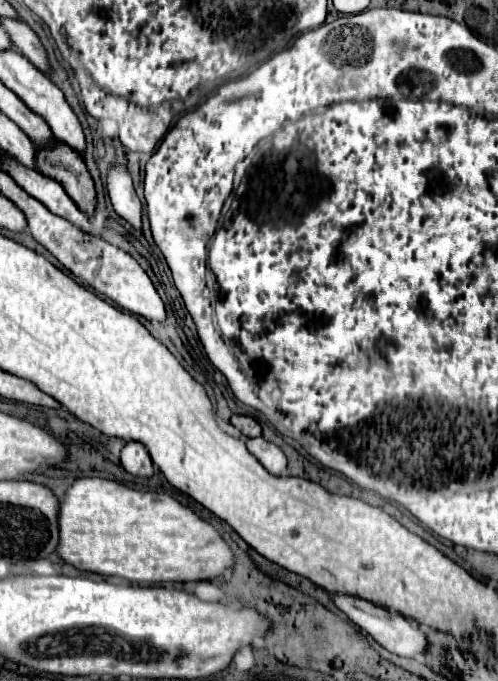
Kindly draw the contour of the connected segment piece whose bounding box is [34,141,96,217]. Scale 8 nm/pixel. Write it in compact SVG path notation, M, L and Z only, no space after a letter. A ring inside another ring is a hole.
M56 141L54 147L36 147L34 163L36 171L56 179L78 209L92 217L96 207L96 191L84 159L76 149L64 141Z

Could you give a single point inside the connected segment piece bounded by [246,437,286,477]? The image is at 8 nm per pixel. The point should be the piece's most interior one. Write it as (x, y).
(268, 454)

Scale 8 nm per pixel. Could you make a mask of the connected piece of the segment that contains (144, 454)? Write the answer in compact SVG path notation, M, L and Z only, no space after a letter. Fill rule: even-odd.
M136 441L126 443L120 453L120 463L130 475L136 475L136 477L152 477L154 475L150 455L142 443L136 443Z

